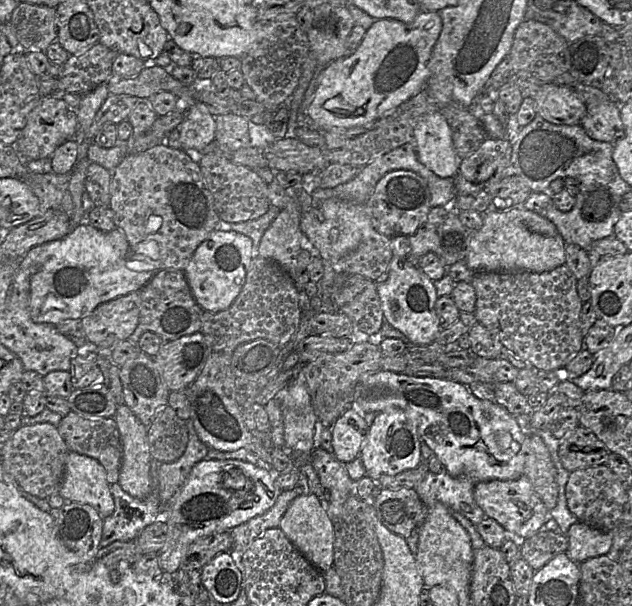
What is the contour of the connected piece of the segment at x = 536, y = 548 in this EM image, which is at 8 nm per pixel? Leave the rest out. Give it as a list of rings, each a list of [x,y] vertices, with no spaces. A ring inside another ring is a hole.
[[[542,529],[524,540],[520,547],[520,556],[537,571],[559,553],[567,554],[567,549],[567,535]]]

